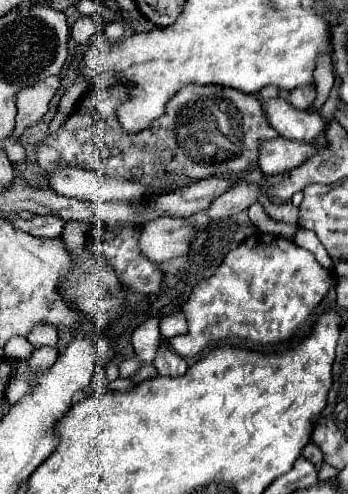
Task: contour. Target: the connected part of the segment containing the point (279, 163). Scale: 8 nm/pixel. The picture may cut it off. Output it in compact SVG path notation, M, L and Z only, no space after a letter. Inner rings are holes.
M321 136L321 140L317 140L315 144L293 142L287 138L263 140L263 144L259 148L259 168L263 174L291 170L291 168L299 166L305 158L315 154L321 144L325 144L325 136Z

